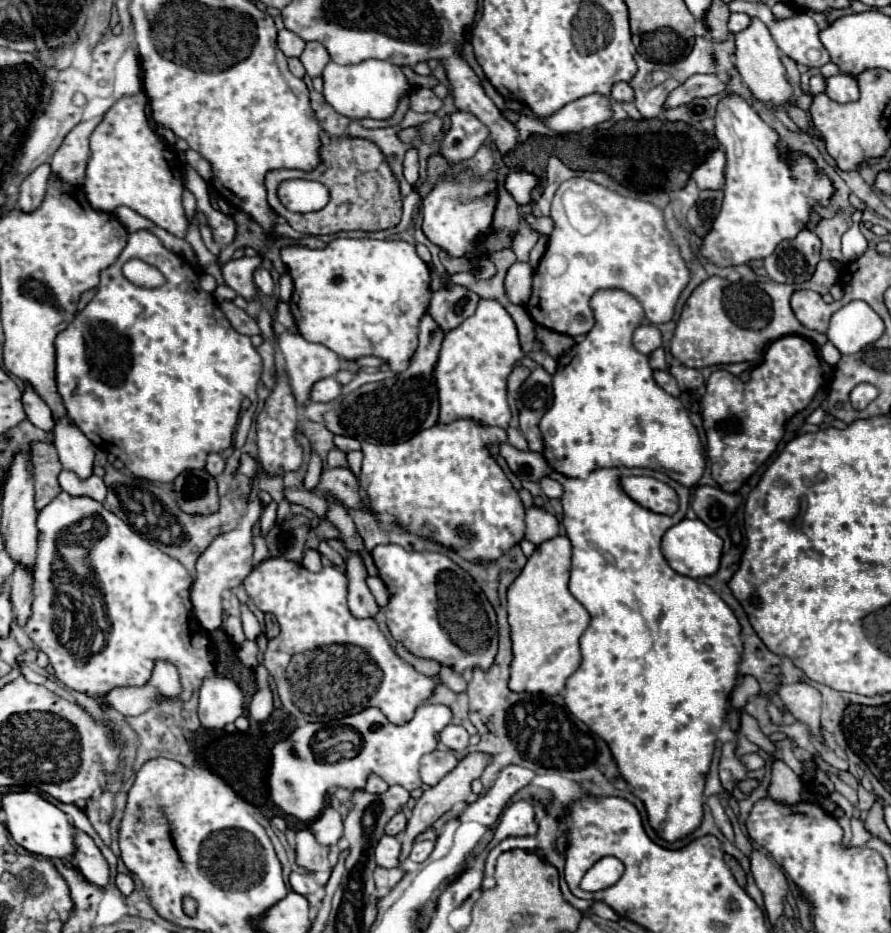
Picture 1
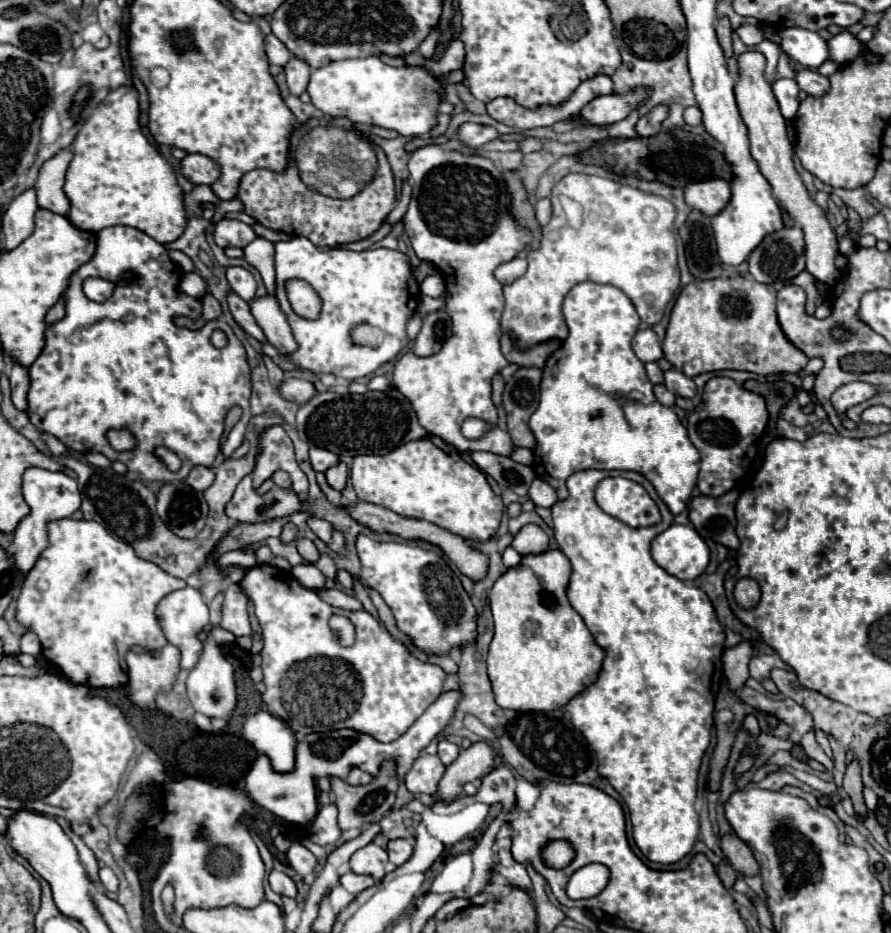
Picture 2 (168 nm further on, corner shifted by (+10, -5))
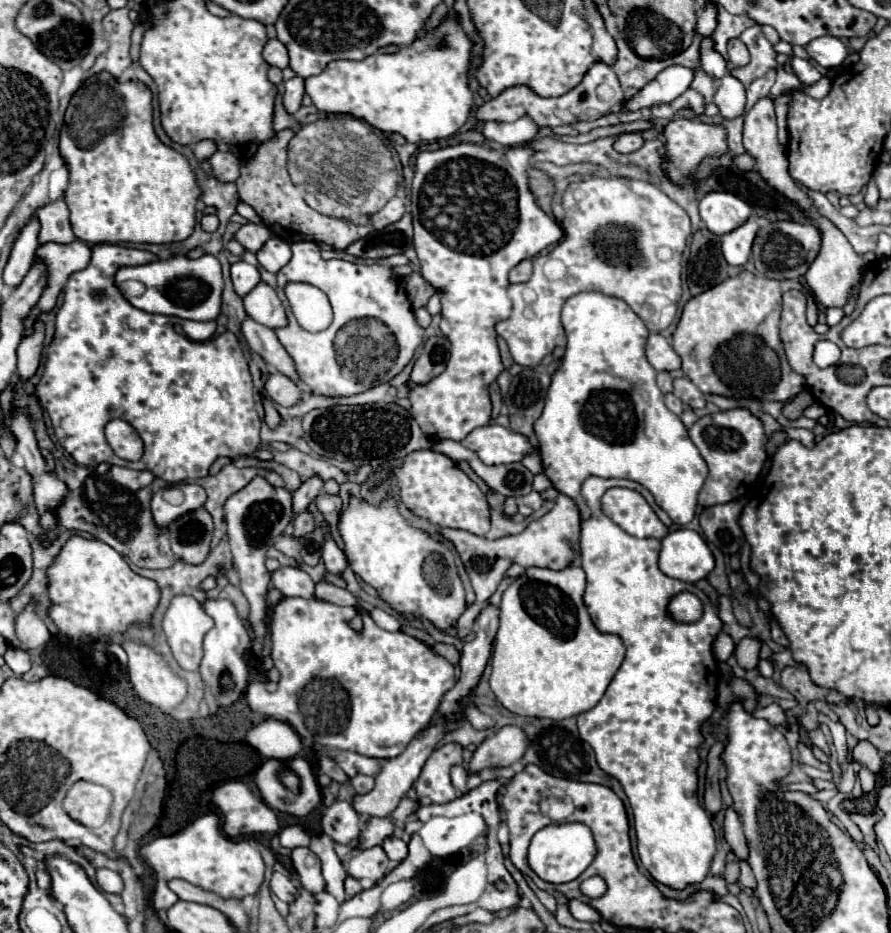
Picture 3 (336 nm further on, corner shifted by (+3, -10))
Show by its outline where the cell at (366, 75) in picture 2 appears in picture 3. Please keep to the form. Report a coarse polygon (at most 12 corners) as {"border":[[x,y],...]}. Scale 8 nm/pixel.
{"border":[[445,20],[305,78],[317,110],[407,142],[469,118],[473,42]]}

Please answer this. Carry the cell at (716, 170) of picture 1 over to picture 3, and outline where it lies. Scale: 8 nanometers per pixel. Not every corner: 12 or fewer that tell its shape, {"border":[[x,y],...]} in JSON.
{"border":[[711,192],[699,200],[709,232],[723,236],[753,210],[735,194]]}

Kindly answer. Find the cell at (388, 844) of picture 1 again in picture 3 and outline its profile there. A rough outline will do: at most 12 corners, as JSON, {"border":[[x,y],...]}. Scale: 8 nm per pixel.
{"border":[[381,846],[361,850],[349,860],[347,874],[379,882],[387,872]]}

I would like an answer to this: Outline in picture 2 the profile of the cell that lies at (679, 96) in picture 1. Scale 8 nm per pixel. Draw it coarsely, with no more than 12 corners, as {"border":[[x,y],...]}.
{"border":[[658,103],[636,123],[640,137],[656,135],[668,117],[668,105]]}

